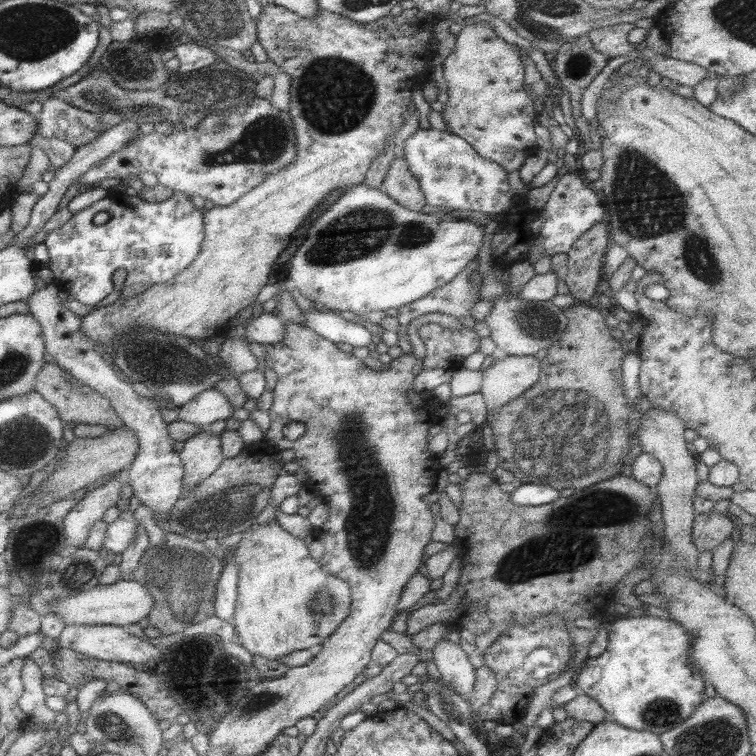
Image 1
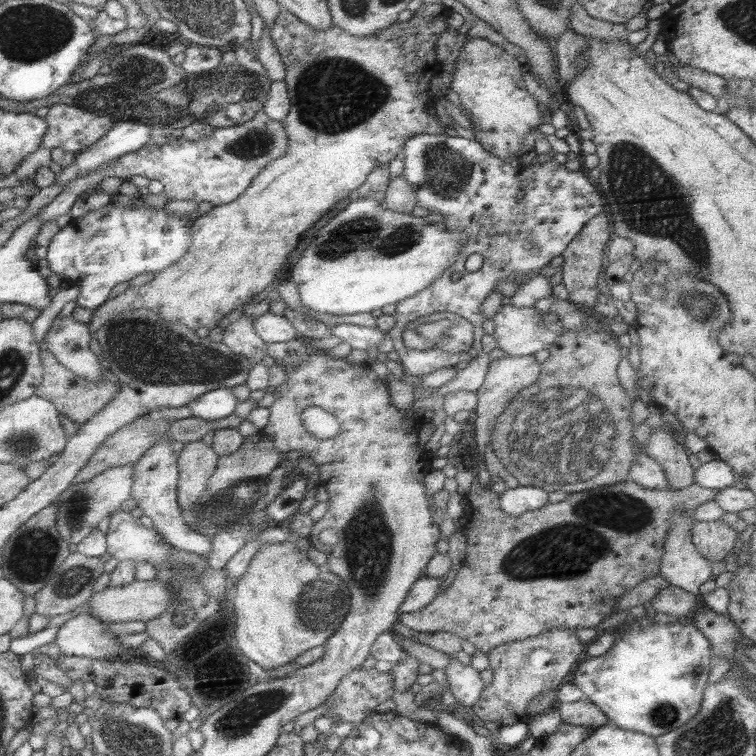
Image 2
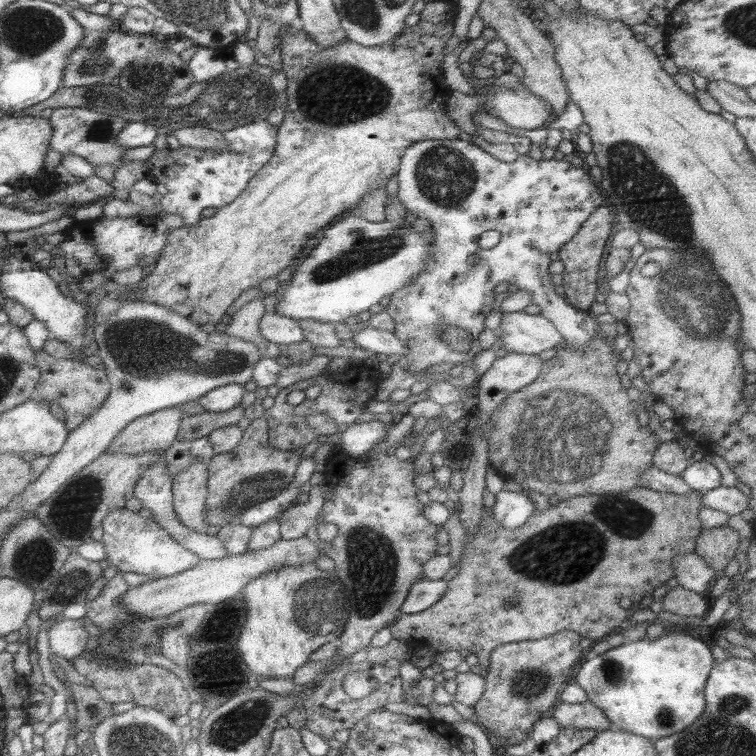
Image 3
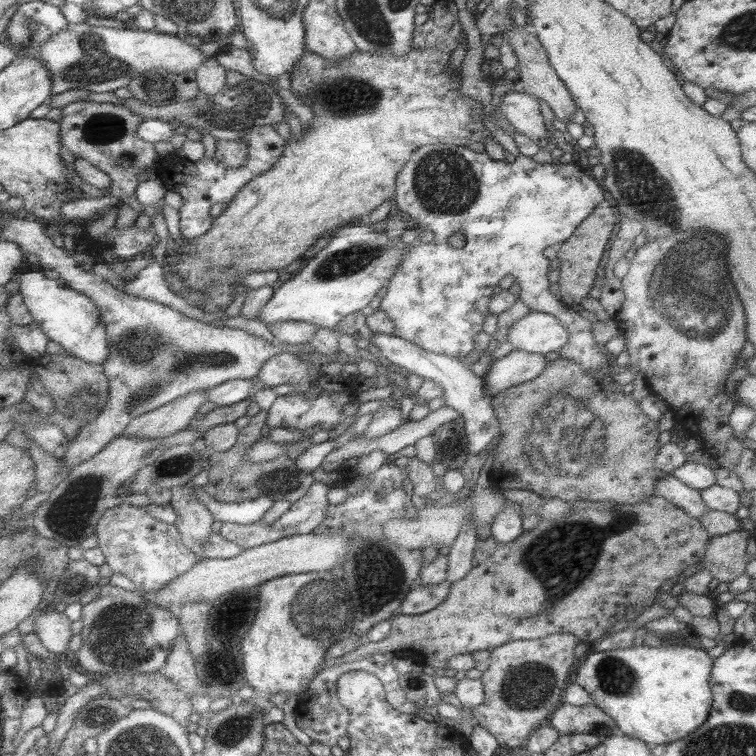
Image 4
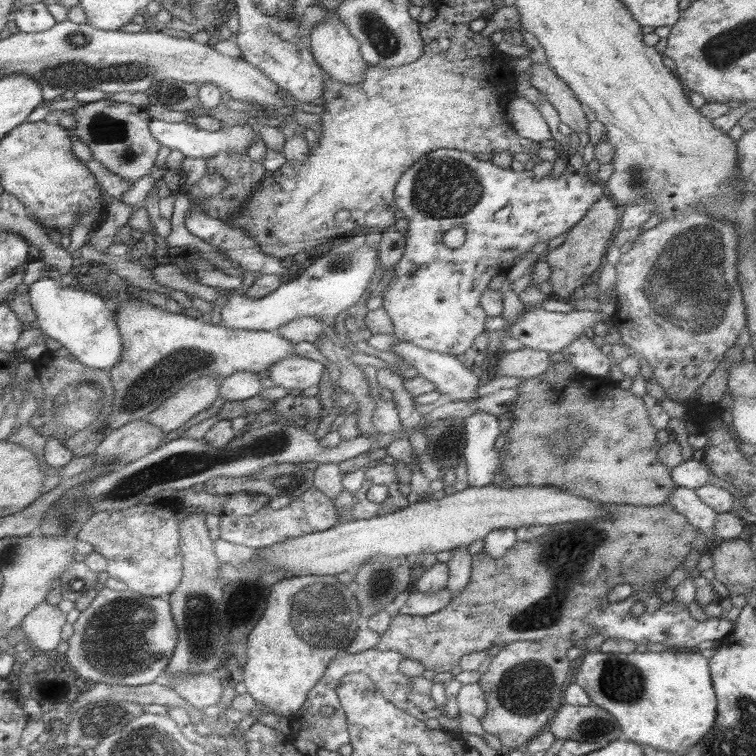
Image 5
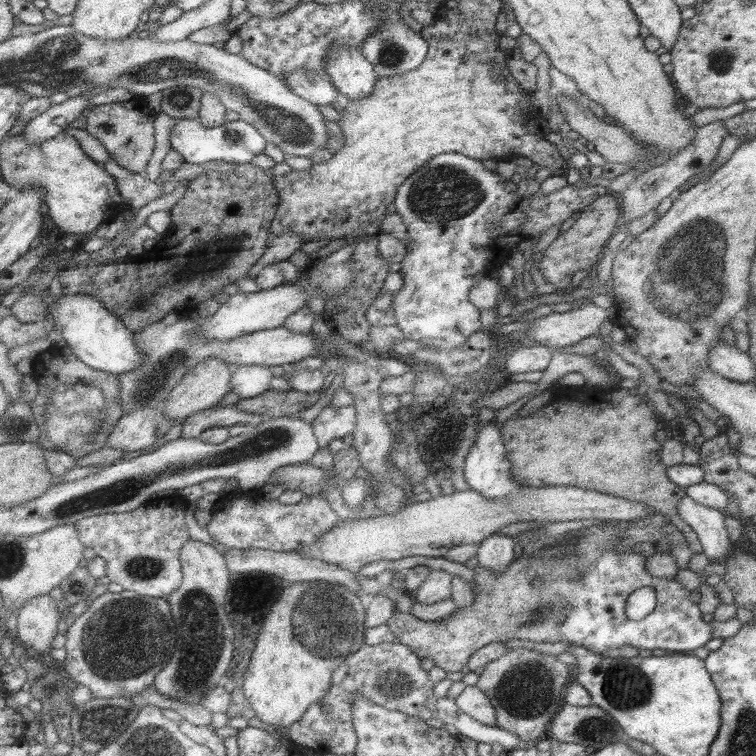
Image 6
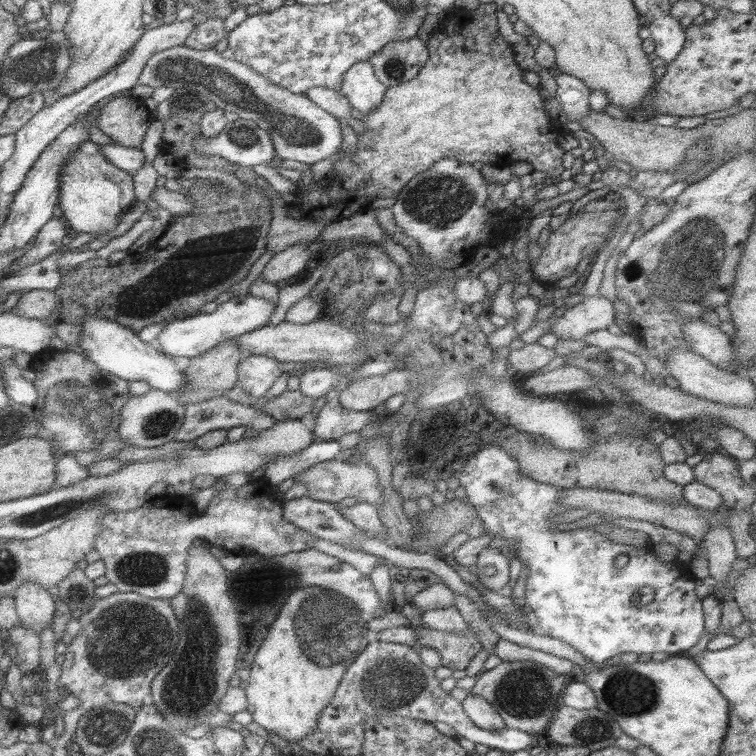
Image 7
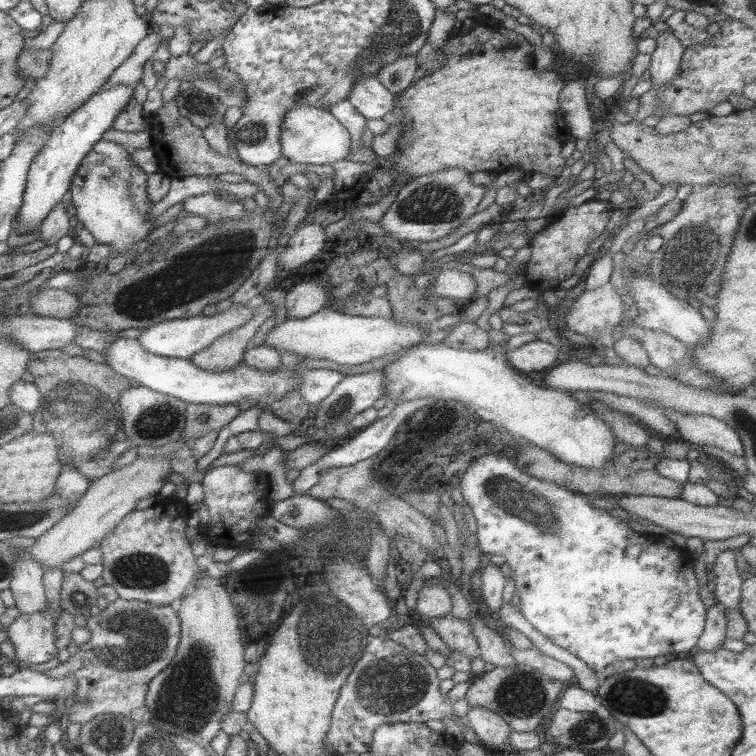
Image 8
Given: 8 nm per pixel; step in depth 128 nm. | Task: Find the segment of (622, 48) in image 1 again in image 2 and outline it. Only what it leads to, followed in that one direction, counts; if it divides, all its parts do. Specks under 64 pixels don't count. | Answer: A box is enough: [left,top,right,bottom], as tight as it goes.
[570,1,628,41]

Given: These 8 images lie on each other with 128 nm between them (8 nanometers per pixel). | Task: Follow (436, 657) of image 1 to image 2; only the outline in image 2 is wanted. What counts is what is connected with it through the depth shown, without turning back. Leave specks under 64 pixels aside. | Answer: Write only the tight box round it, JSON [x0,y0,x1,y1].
[444,657,486,707]

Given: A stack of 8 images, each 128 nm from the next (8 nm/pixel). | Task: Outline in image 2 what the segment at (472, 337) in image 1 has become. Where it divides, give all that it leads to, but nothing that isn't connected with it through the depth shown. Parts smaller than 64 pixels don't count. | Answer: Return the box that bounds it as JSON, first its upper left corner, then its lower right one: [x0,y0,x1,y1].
[389,133,604,376]

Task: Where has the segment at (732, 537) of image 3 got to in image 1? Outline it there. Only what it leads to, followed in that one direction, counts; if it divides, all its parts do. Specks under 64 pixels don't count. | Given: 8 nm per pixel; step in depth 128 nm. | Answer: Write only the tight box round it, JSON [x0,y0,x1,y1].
[692,512,735,552]

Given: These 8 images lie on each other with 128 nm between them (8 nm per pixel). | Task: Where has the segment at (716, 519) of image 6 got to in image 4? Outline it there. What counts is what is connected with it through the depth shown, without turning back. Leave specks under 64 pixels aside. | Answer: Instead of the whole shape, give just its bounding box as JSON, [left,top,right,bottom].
[656,473,708,519]

